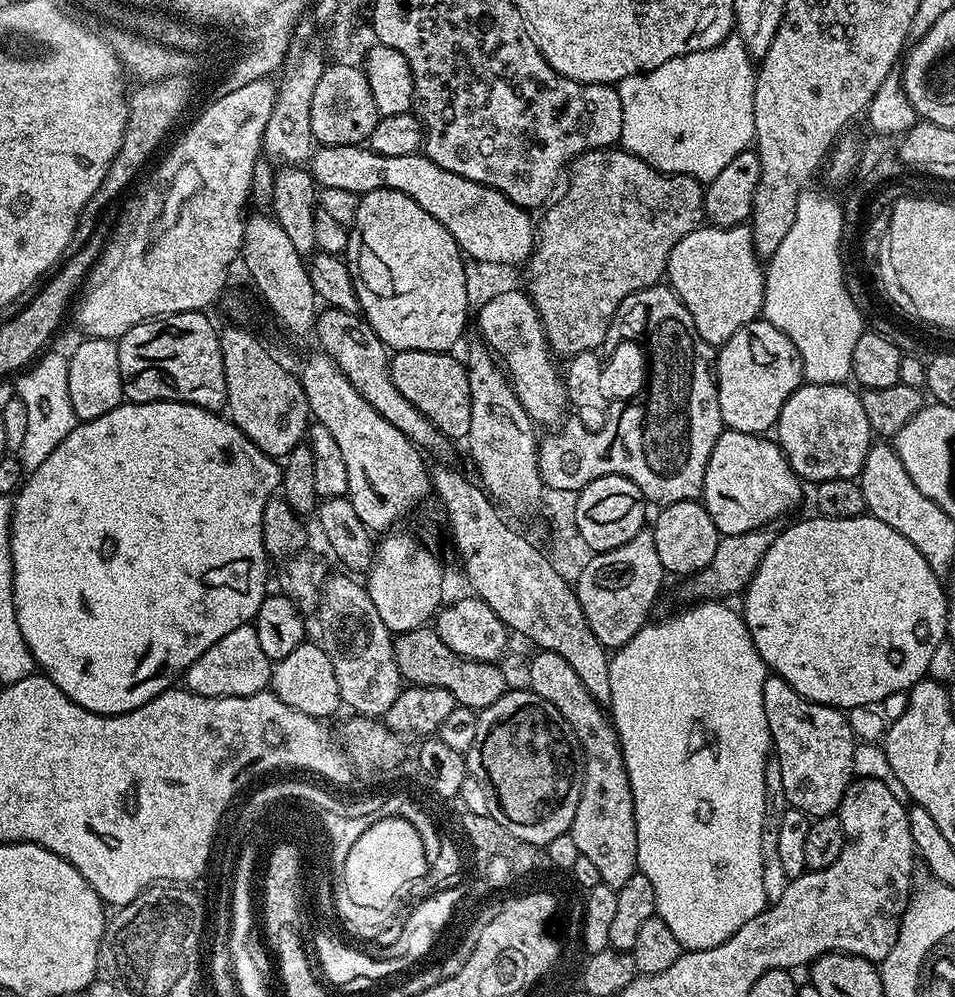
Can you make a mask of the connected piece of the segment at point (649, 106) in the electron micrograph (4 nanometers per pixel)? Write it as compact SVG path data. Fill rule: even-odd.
M727 36L721 44L710 50L698 50L670 62L662 62L649 72L639 72L620 81L618 91L622 102L622 134L620 144L625 152L632 152L651 168L673 176L693 176L707 182L718 178L738 154L753 147L754 86L758 72L742 38Z

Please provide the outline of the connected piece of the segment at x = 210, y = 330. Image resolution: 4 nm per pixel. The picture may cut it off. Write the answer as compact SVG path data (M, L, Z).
M203 311L179 312L173 316L160 316L134 326L118 341L118 366L122 374L124 400L130 404L145 404L169 400L186 402L199 408L219 413L227 405L226 370L222 366L220 332Z

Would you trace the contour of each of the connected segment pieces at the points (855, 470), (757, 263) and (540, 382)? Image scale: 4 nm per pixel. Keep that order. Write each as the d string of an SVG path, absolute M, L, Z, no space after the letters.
M801 383L794 394L786 398L782 414L778 414L775 439L788 459L788 465L805 481L856 480L866 462L866 454L872 449L874 433L866 410L862 410L860 392L855 387L848 387L847 383Z
M747 223L735 224L733 228L701 226L696 228L668 255L667 283L678 294L678 298L690 310L690 318L694 318L694 326L698 326L698 334L707 344L723 346L742 326L761 315L764 306L764 276L766 273L762 257L756 252L756 243L752 237L752 229Z
M524 290L500 294L496 298L491 298L490 302L480 306L478 314L480 314L480 332L484 335L482 337L483 343L502 361L502 368L508 380L511 381L511 386L517 394L518 402L525 407L526 414L537 425L559 425L565 419L564 411L569 411L570 408L568 387L565 384L561 369L559 367L556 369L558 360L548 346L548 339L542 326L542 318L534 306L532 297Z

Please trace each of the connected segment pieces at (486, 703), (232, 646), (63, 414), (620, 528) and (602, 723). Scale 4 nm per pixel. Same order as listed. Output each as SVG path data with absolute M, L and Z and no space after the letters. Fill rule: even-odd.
M431 627L399 633L393 639L393 645L397 668L407 683L448 690L454 695L459 707L486 709L508 690L509 684L501 665L495 661L470 660L458 655L438 638L435 629Z
M252 624L238 626L238 630L230 630L226 638L218 638L206 654L199 656L192 663L187 672L184 673L182 680L188 691L203 696L249 696L265 691L272 682L273 661L266 658L266 653L262 650L262 645L258 642L258 634Z
M45 351L27 371L15 377L15 395L26 406L26 440L18 451L18 459L28 470L42 466L42 462L46 462L46 458L58 448L58 442L62 442L78 423L68 393L68 356L52 351Z
M599 476L580 489L577 498L577 528L593 553L614 550L646 528L644 515L650 511L643 494L624 476Z
M543 650L535 653L532 665L528 668L528 680L531 691L537 692L546 702L558 706L562 718L570 722L574 734L580 739L580 751L584 761L584 777L582 778L582 794L578 798L578 810L574 810L574 822L570 829L574 843L578 845L581 856L590 858L590 862L598 869L600 883L611 888L626 886L626 882L638 871L638 834L634 822L634 798L630 790L631 776L626 774L624 755L620 749L620 740L616 736L616 728L612 725L609 713L582 686L578 674L570 667L570 662L553 652Z

